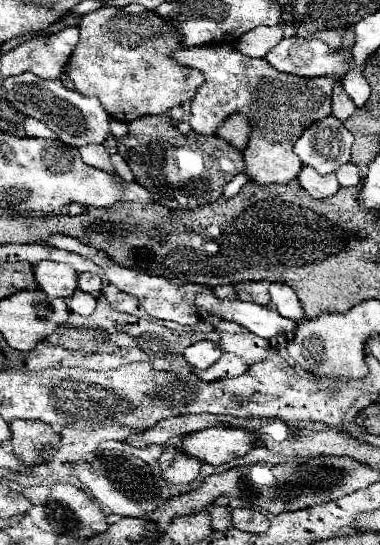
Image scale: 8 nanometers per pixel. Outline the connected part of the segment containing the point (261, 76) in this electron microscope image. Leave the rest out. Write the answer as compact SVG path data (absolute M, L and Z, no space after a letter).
M197 46L175 52L175 60L203 72L205 82L191 100L191 128L197 134L215 134L217 126L229 114L245 114L251 124L251 142L243 158L245 174L257 184L285 184L297 178L301 160L293 152L293 144L301 132L331 114L333 78L297 78L281 74L265 58L251 58L231 46Z

